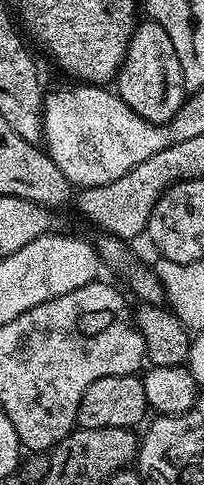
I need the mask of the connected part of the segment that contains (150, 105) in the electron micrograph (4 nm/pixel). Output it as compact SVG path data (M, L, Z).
M151 19L140 21L127 42L126 56L115 77L116 93L143 119L165 124L175 118L186 103L187 87L173 40L165 28Z

